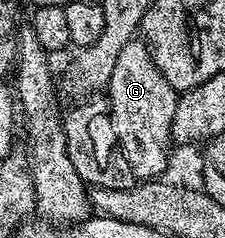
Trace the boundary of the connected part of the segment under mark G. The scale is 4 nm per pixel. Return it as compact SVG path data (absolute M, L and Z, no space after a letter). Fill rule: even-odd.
M133 38L126 46L122 46L122 54L118 54L118 62L114 62L114 74L110 74L106 95L108 110L111 113L112 135L118 145L118 156L128 164L128 171L140 182L163 177L164 171L167 170L172 123L178 107L178 93L166 82L166 78L162 78L143 39Z

